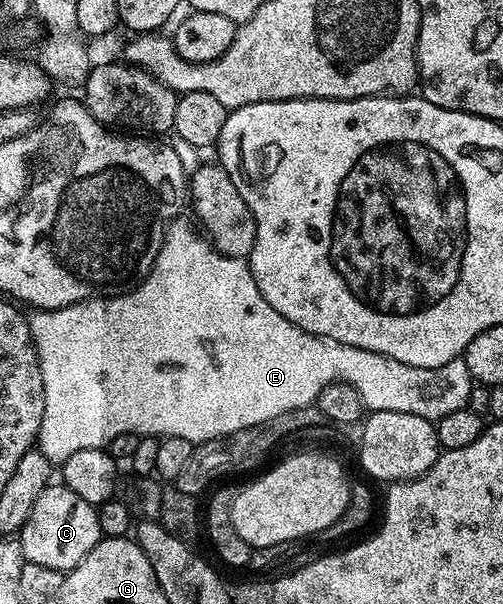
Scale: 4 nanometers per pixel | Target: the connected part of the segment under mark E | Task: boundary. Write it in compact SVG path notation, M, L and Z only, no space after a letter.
M176 217L176 219L169 224L167 232L163 234L163 244L161 249L157 253L155 263L151 267L151 272L146 275L144 279L138 280L137 286L126 291L123 295L113 295L110 299L86 299L80 303L74 303L68 307L62 307L56 311L41 311L36 310L35 316L30 316L29 324L31 326L31 342L33 344L33 350L36 360L39 365L39 372L41 373L41 385L43 386L43 416L41 417L41 425L39 426L39 438L37 440L37 450L39 450L45 458L51 460L52 464L62 465L66 459L73 457L73 453L77 453L81 449L97 449L98 447L106 448L113 441L113 437L121 437L121 433L133 433L140 437L166 437L172 439L173 437L181 437L185 441L189 441L192 445L198 445L200 443L207 443L211 439L220 439L223 435L232 435L237 433L241 429L249 429L253 425L261 425L265 421L269 421L273 417L281 417L281 413L289 413L290 411L296 411L302 407L310 407L318 400L321 389L325 389L329 385L334 383L344 383L345 385L353 385L357 389L357 393L361 393L361 401L364 408L368 412L373 411L392 411L393 413L413 413L417 417L425 417L426 419L437 421L441 417L445 417L445 413L457 413L457 409L466 407L469 401L469 393L473 386L473 380L469 369L467 368L467 362L461 357L449 361L445 365L441 365L437 369L421 369L420 367L414 367L413 365L405 365L401 361L393 361L389 357L385 357L381 353L369 353L369 349L357 349L353 345L345 345L344 343L338 343L332 339L322 339L319 335L310 335L305 329L301 329L297 325L293 325L291 321L285 317L281 317L281 313L277 313L277 309L273 309L265 297L261 297L261 291L257 289L257 281L253 281L253 273L250 266L243 259L231 259L229 256L221 254L219 251L212 247L212 244L208 242L206 238L198 230L194 231L189 224L183 220L183 217Z

